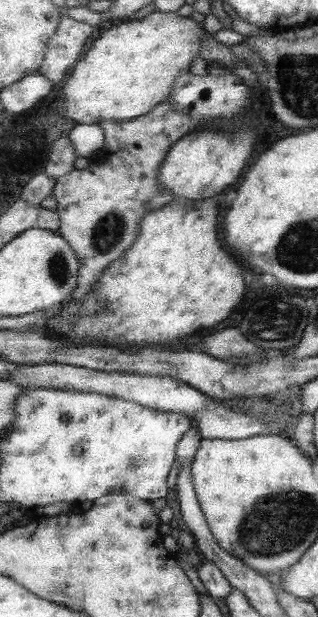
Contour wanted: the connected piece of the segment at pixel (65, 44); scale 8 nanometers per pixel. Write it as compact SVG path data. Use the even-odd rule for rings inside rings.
M65 16L60 30L48 44L48 56L41 69L43 75L55 84L63 83L69 72L73 72L86 56L87 43L93 33L93 25Z

